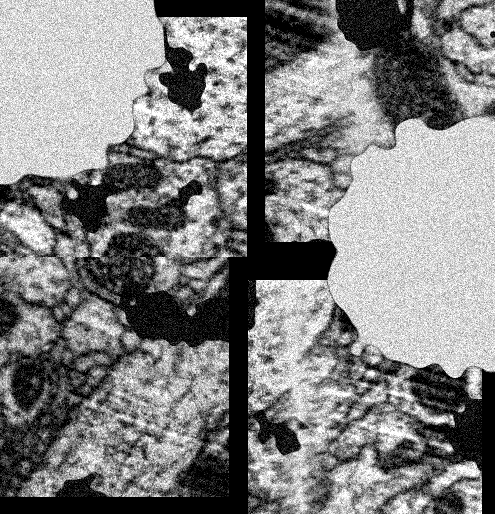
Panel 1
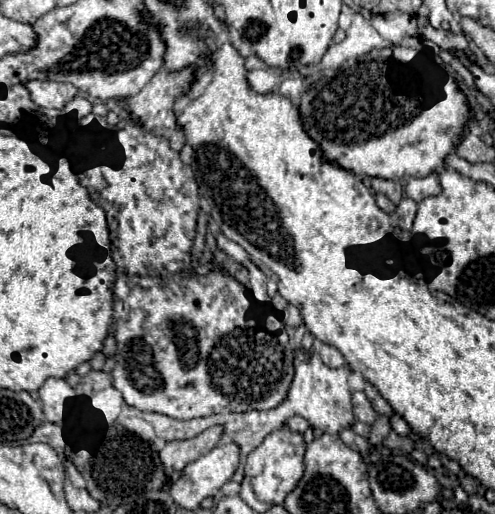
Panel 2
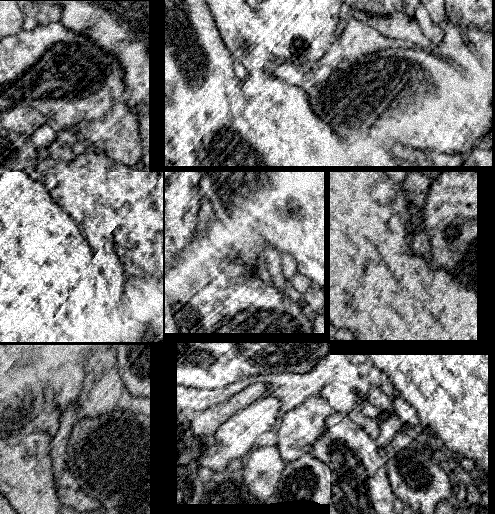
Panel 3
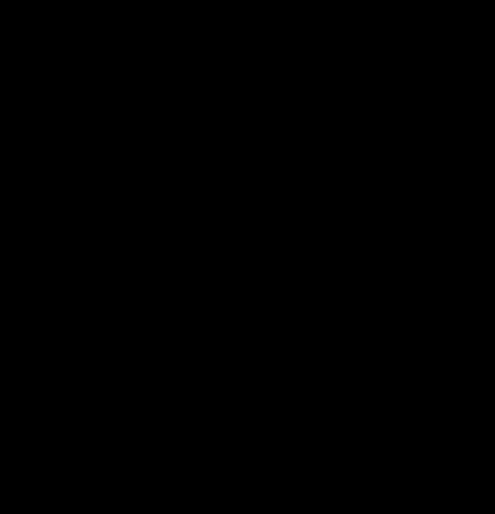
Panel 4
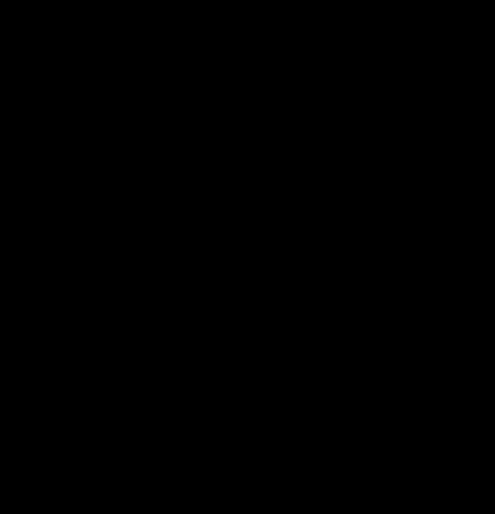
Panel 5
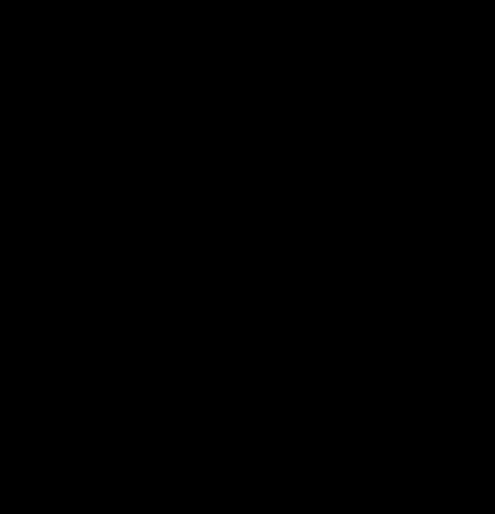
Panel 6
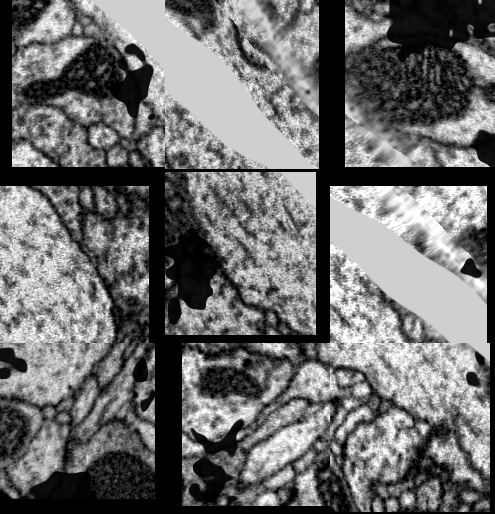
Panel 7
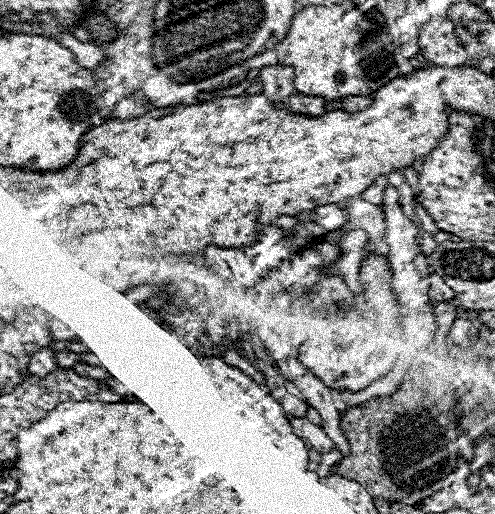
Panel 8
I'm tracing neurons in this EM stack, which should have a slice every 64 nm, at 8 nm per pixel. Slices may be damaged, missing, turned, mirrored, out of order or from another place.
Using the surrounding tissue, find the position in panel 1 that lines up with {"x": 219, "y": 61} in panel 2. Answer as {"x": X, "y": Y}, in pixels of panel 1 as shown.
{"x": 420, "y": 471}

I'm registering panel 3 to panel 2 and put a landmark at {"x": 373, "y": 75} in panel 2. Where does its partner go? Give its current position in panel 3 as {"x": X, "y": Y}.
{"x": 373, "y": 73}

